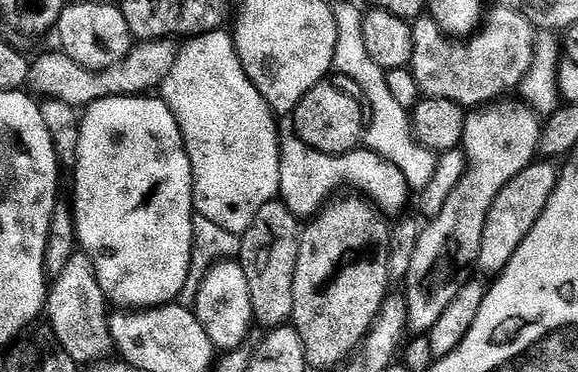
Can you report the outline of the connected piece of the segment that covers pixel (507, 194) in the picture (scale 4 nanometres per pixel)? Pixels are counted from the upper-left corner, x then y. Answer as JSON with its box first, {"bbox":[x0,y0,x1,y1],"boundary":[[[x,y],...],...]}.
{"bbox":[474,159,560,275],"boundary":[[[539,159],[524,167],[524,169],[507,184],[504,189],[493,199],[493,207],[489,207],[489,215],[485,219],[485,225],[481,231],[481,245],[479,253],[475,256],[474,264],[479,265],[483,273],[498,275],[503,268],[513,259],[517,247],[533,231],[537,219],[545,211],[549,199],[559,182],[560,170],[554,169],[552,162],[547,159]]]}

